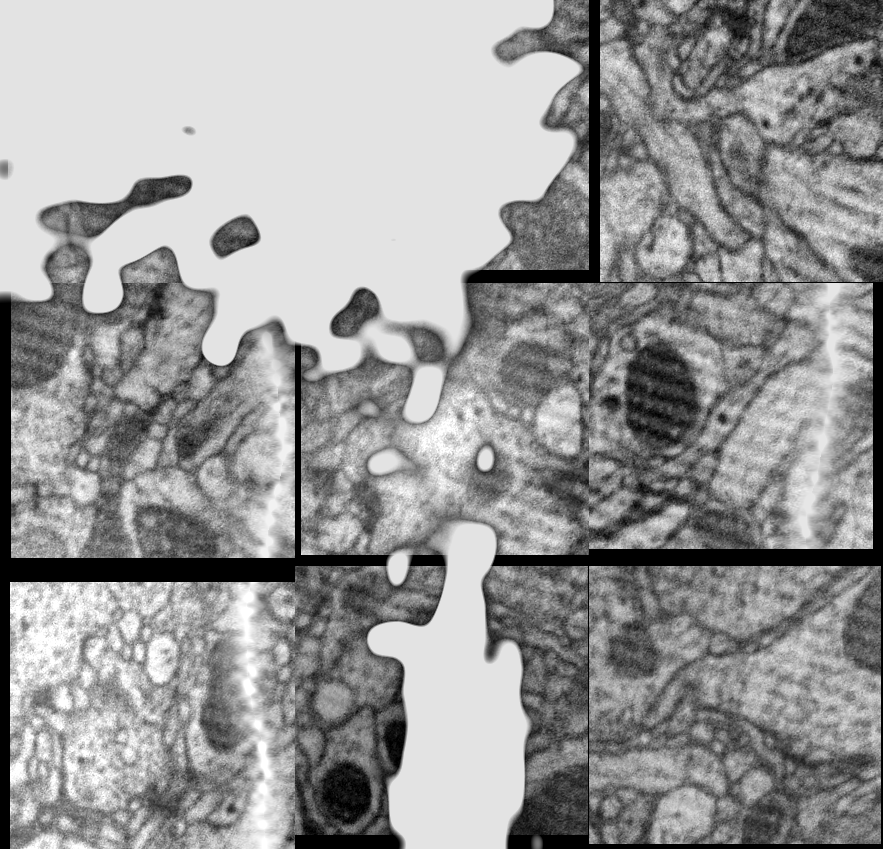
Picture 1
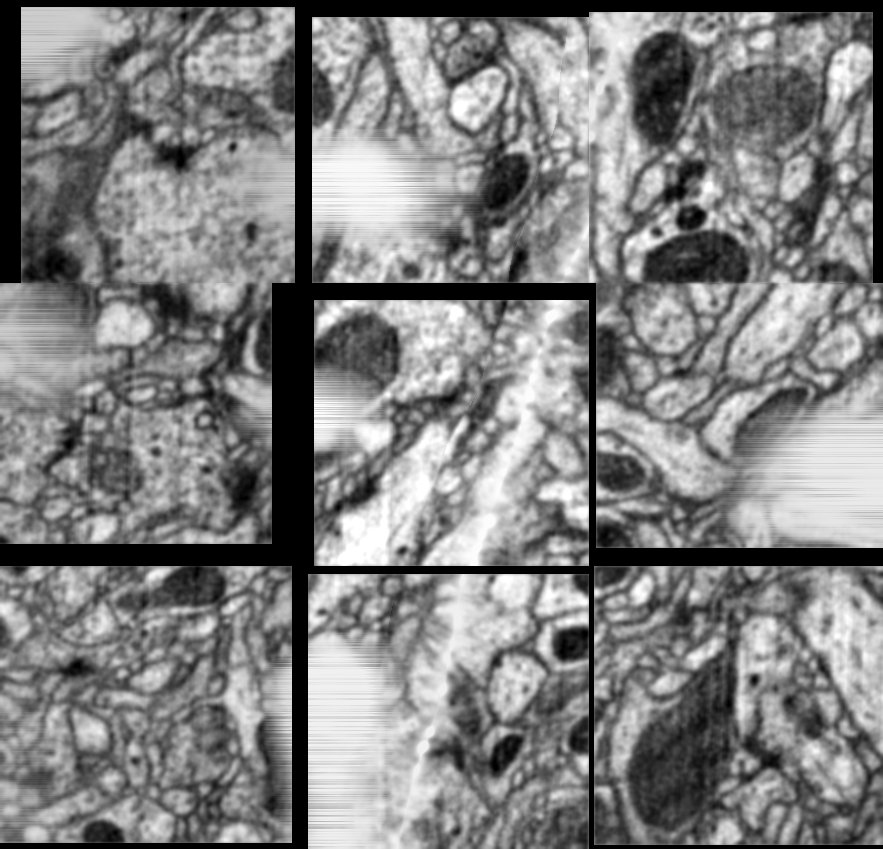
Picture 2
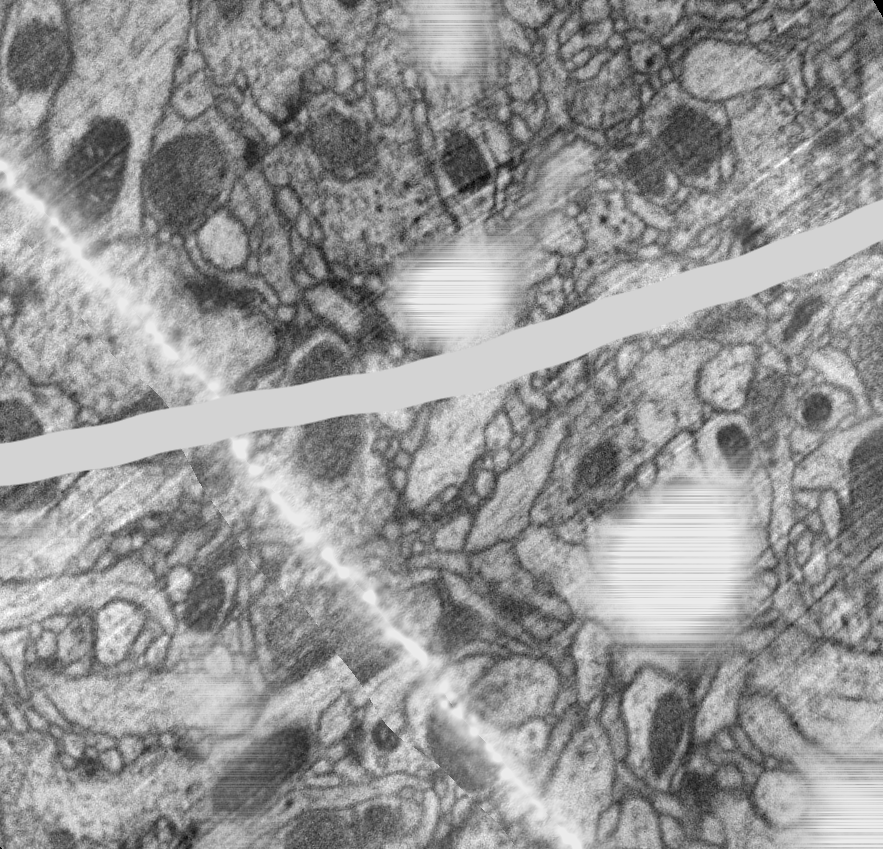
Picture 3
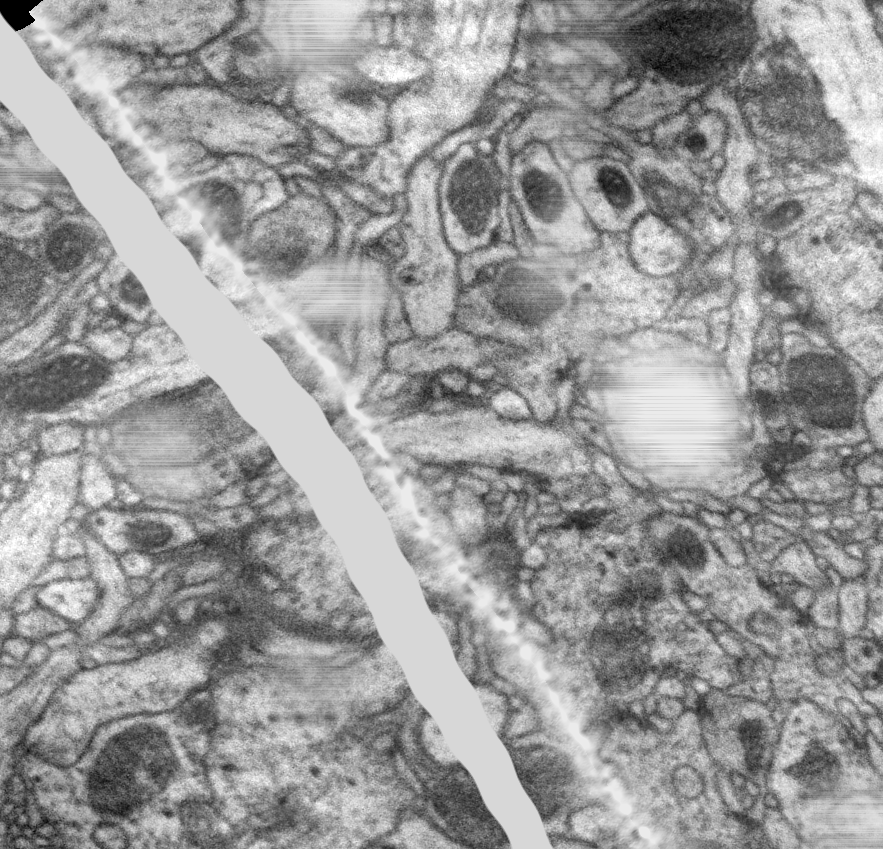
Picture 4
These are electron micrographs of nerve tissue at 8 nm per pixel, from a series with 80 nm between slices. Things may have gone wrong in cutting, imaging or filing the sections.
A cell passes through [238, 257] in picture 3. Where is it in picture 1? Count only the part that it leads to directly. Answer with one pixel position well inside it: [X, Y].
[557, 426]

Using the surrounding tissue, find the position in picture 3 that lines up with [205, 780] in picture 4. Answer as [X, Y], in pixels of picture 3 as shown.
[23, 373]

